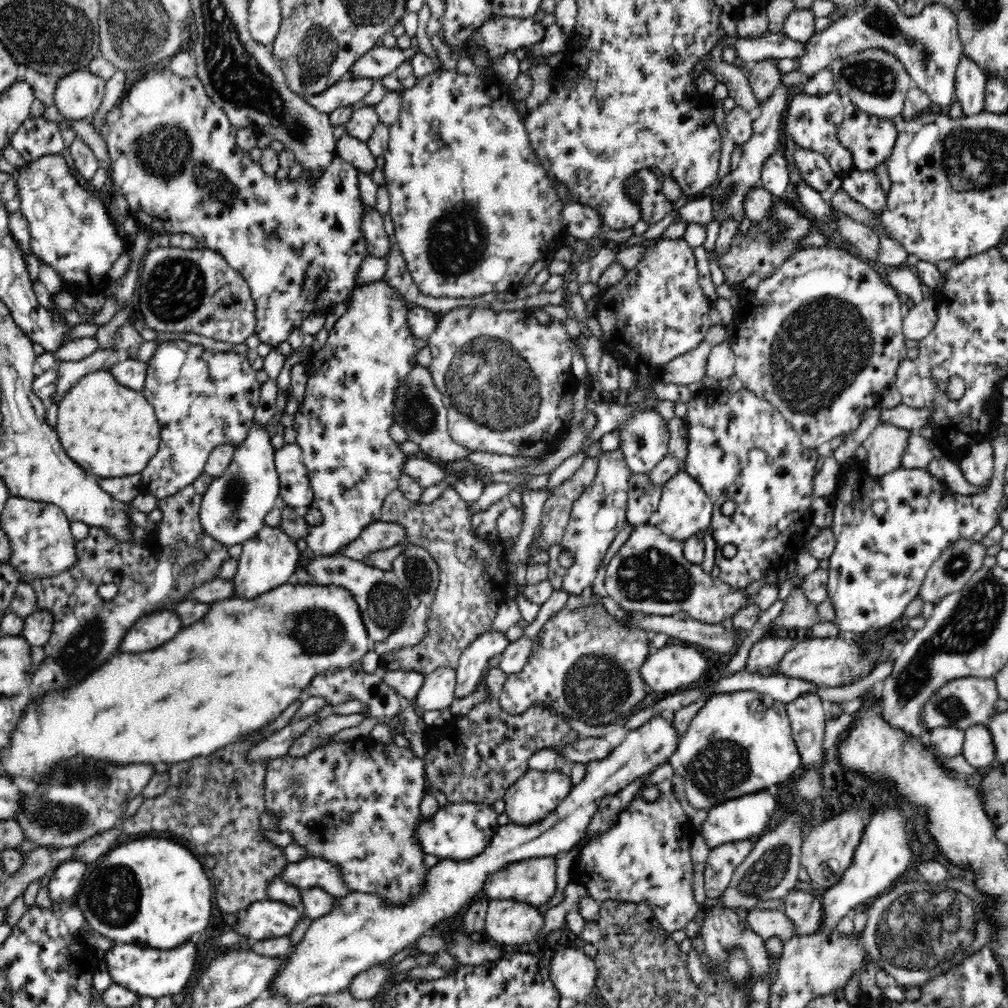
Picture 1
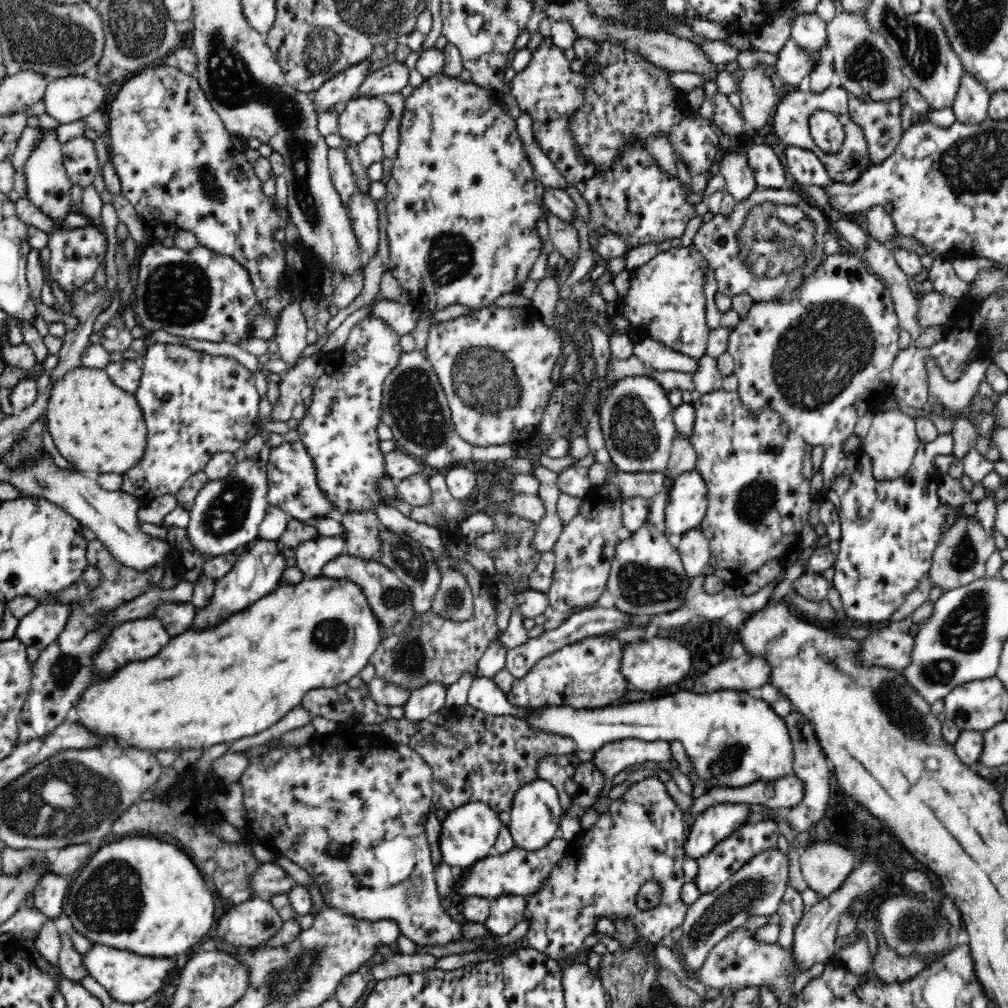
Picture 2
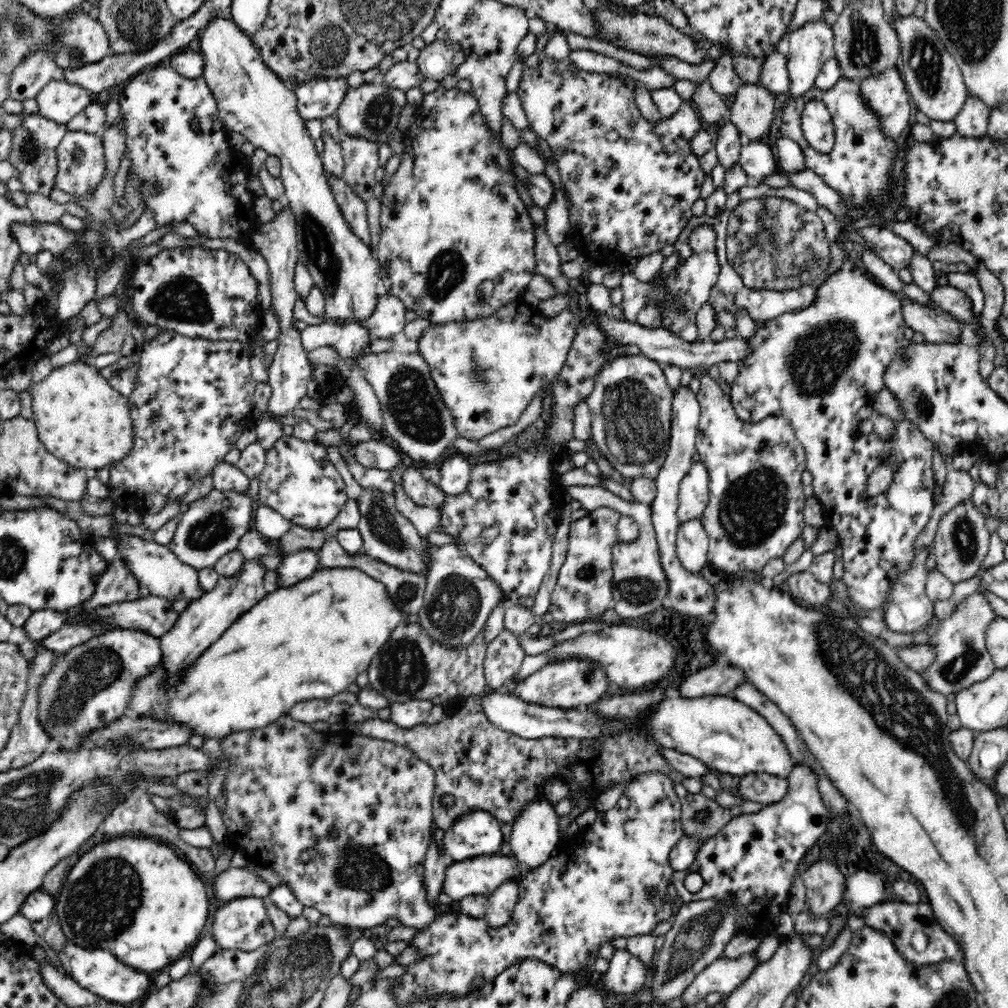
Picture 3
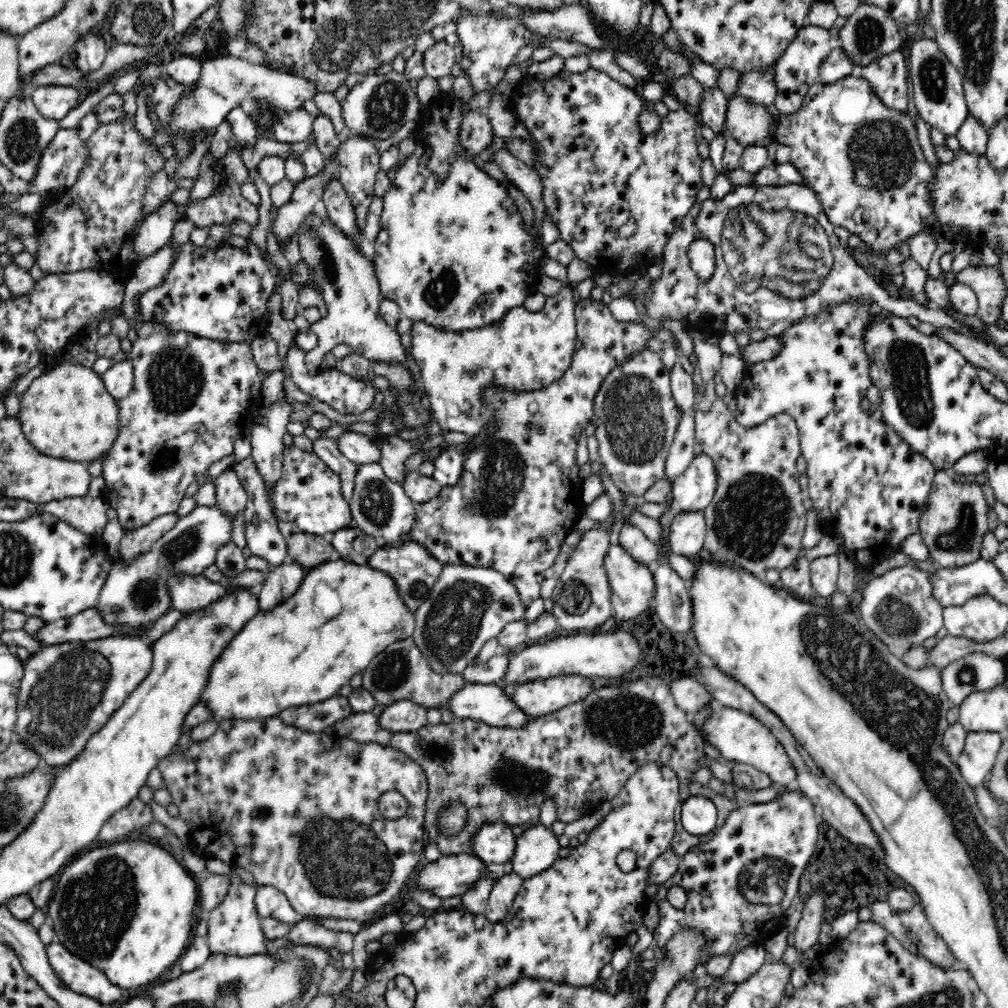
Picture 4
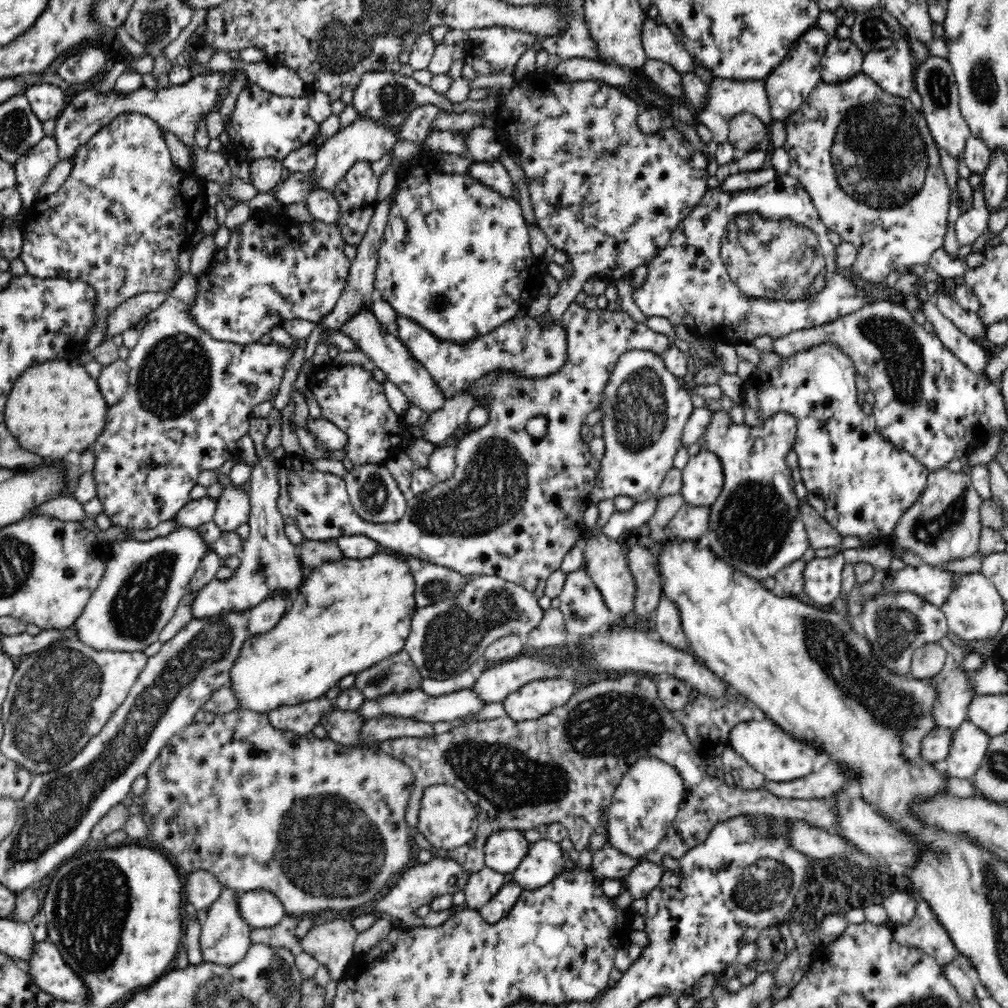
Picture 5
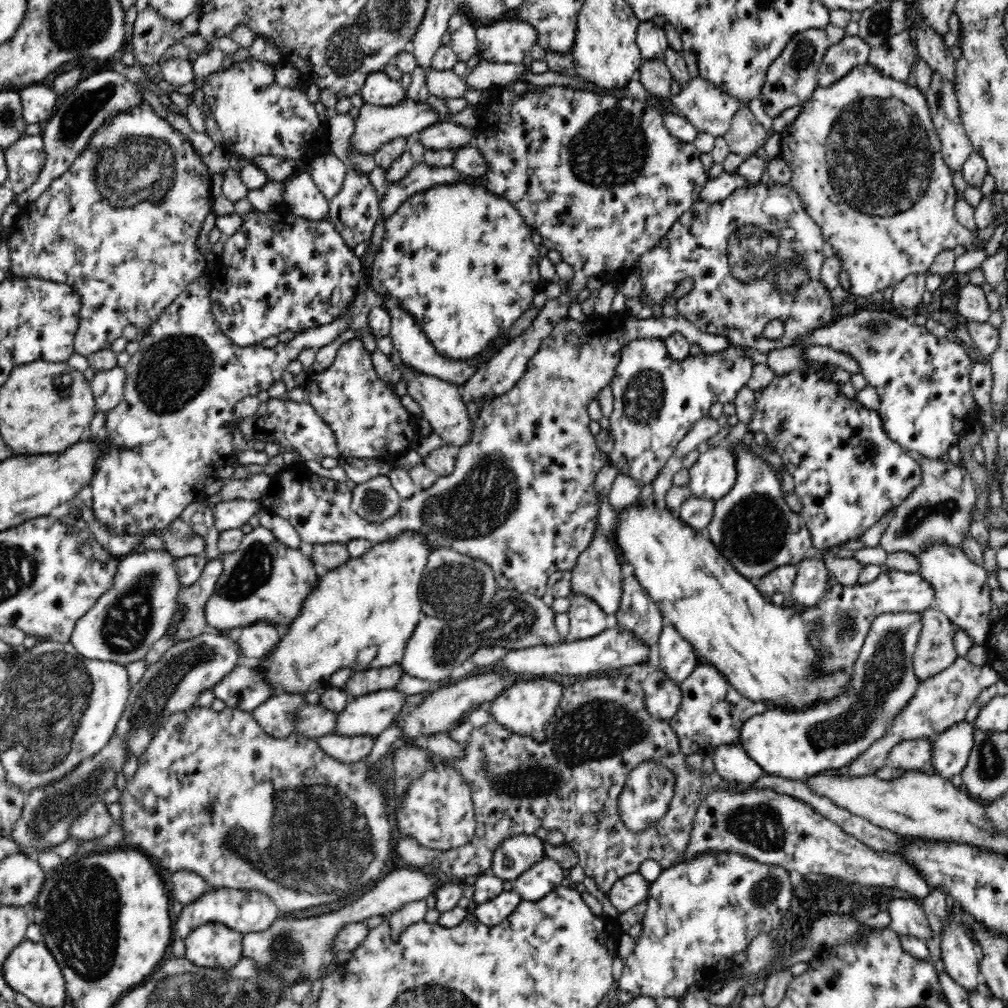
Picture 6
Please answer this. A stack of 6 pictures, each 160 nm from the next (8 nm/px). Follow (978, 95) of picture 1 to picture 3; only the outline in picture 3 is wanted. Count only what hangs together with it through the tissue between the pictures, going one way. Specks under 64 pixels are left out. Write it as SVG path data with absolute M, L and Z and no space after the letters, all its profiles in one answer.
M968 95L962 110L954 120L955 130L966 137L979 139L987 135L990 109L982 100Z

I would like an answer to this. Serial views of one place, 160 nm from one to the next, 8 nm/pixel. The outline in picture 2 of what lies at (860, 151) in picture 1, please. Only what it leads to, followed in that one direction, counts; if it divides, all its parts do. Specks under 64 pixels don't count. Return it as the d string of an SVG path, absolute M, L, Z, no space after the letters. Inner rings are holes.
M853 94L849 95L849 113L864 131L867 147L874 163L882 163L887 160L895 151L896 145L900 142L905 131L902 128L902 103L899 98L890 100L862 100ZM816 110L808 118L809 134L816 146L826 153L836 153L844 140L844 128L839 118L829 110Z

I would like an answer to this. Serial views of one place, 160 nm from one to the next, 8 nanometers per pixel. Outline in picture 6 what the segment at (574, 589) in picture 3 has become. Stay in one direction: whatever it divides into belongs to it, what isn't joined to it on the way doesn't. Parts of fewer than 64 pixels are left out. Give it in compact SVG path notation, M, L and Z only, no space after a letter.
M570 594L568 643L582 641L606 630L606 613L600 605L584 595Z

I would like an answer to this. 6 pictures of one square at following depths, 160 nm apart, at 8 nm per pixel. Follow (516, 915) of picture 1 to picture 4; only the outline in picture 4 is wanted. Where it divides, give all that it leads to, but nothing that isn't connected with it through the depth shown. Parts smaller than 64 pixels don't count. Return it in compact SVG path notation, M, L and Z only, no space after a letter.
M515 873L501 874L494 890L489 894L485 916L490 923L503 920L511 911L524 880Z

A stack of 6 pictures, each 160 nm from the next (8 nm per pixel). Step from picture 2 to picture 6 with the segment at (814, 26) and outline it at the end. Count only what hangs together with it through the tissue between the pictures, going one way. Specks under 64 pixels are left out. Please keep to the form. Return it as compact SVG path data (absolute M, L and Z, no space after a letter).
M809 29L794 35L780 52L780 56L768 66L765 82L761 88L764 110L772 118L780 116L784 110L805 103L818 87L817 72L824 55L830 47L828 35L824 29Z

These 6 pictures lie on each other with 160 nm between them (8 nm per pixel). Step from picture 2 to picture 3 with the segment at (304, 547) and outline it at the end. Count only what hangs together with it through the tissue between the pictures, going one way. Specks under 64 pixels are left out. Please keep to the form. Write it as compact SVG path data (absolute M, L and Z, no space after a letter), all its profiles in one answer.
M303 550L295 553L284 554L280 564L276 567L278 584L276 588L288 588L294 586L297 581L304 580L316 571L318 552Z

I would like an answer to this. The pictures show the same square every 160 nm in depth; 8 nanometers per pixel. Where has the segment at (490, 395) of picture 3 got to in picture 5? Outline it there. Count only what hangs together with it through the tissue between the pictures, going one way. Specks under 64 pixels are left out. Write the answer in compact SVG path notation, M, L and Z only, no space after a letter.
M526 313L514 317L484 336L462 344L439 340L416 321L404 316L397 315L395 322L398 339L408 348L410 355L426 368L448 399L457 393L468 391L478 379L492 376L494 371L512 369L522 373L522 377L534 379L552 375L560 370L567 360L566 332L562 325L552 323L542 327Z

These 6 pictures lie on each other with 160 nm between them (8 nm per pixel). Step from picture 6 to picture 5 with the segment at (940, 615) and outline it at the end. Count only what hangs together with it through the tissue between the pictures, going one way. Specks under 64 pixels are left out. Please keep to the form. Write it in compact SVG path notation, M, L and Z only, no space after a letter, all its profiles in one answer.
M940 642L924 644L913 652L911 674L916 680L932 679L942 670L947 657L947 650Z

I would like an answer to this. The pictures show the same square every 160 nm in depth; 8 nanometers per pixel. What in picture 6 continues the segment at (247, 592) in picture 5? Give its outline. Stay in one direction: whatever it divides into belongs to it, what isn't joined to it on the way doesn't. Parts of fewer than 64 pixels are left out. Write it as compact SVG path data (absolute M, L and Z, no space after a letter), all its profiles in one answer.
M264 525L245 534L237 550L224 553L221 561L222 574L206 603L205 619L210 630L223 632L259 622L288 630L286 626L300 614L321 572L312 557L280 543Z

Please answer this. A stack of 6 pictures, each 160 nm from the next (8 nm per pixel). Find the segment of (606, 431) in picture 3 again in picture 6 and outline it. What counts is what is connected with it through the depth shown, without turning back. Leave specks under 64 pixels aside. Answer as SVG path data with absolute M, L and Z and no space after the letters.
M661 338L628 340L620 350L620 361L610 384L614 393L614 411L609 416L609 432L614 439L614 448L608 454L611 465L618 472L625 472L635 478L641 486L653 483L664 464L672 459L678 444L696 426L696 422L706 418L708 410L715 404L734 403L738 392L747 387L755 367L752 358L747 356L747 351L744 346L731 344L720 352L700 351L696 356L674 360Z

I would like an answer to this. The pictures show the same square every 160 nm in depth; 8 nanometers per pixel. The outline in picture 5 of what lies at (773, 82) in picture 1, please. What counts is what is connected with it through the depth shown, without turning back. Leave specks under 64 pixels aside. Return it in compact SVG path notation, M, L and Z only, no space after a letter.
M740 113L730 119L728 141L739 154L761 149L769 135L769 126L754 114Z

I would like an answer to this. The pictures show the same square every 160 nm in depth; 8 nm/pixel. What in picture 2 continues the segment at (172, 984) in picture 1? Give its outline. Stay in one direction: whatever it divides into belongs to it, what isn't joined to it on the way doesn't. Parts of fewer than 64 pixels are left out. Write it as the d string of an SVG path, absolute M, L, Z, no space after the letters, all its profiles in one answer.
M92 944L82 954L82 965L87 975L104 987L112 999L124 1004L145 1002L152 994L162 992L167 980L176 972L176 959L140 956L103 944Z

